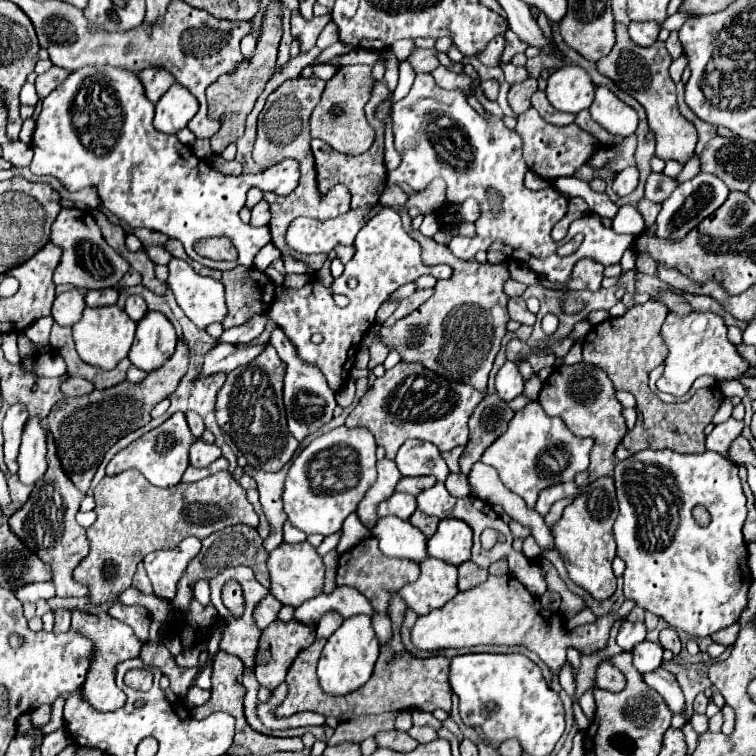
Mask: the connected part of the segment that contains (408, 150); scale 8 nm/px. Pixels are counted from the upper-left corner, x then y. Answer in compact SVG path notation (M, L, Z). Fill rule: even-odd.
M419 73L407 97L403 97L393 107L393 133L395 147L403 155L399 169L389 173L389 181L407 183L415 191L425 189L433 179L441 177L447 181L447 201L477 199L481 205L481 217L477 225L477 237L453 237L449 249L459 259L473 259L477 251L501 251L507 257L527 263L537 275L543 275L549 281L565 283L571 277L573 265L589 257L601 265L617 265L625 249L633 245L633 237L613 233L601 225L599 215L589 213L571 223L567 239L577 233L583 233L585 239L577 253L569 257L559 257L557 247L563 245L551 239L553 225L565 215L567 199L555 189L547 187L543 191L529 191L523 185L523 177L529 167L523 161L521 147L523 141L515 131L509 131L499 117L489 115L483 119L465 99L461 91L441 89L433 75ZM489 189L501 197L499 211L491 209Z

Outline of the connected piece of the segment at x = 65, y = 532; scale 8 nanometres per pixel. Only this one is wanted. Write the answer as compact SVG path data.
M51 435L47 445L49 445L47 451L49 469L45 471L43 479L37 481L37 485L33 487L27 503L9 517L9 525L13 533L17 533L17 537L21 537L21 541L29 545L29 549L33 549L43 561L49 561L53 569L53 583L57 587L59 597L87 597L89 589L73 579L73 569L89 553L89 539L85 535L85 529L75 521L79 505L85 499L85 493L77 491L69 477L65 477Z

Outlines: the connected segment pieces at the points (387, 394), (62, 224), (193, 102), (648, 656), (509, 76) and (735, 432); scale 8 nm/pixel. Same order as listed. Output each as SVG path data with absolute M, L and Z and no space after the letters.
M401 361L391 371L385 371L381 379L375 379L373 389L363 395L359 405L345 419L345 427L369 429L377 445L385 449L387 459L393 459L407 439L421 439L437 447L451 449L467 443L467 421L483 397L485 393L467 383L447 381L441 375L425 369L421 363Z
M61 209L51 227L51 241L61 247L63 255L53 273L55 285L73 285L79 289L105 289L115 287L119 279L129 271L129 263L117 255L101 237L101 231L89 211Z
M173 83L155 105L153 125L161 133L177 133L179 129L187 127L189 119L197 113L197 109L199 103L193 93L187 87Z
M641 641L631 649L633 655L633 665L639 673L647 673L653 671L661 665L661 657L663 657L663 649L659 643L651 643L651 641Z
M499 59L499 67L503 69L503 73L505 73L505 81L507 81L509 85L513 85L513 83L521 83L523 79L527 79L527 77L529 77L525 67L515 67L515 65L503 63L501 59Z
M733 417L727 419L725 423L715 425L715 429L707 437L707 451L715 451L715 453L721 453L721 455L727 455L731 441L741 435L741 429L743 429L743 421L737 421Z

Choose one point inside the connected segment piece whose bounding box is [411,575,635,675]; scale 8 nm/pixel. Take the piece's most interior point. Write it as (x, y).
(501, 611)

